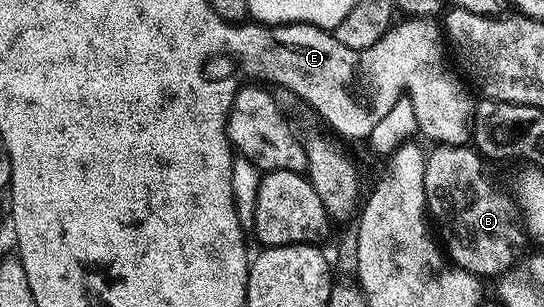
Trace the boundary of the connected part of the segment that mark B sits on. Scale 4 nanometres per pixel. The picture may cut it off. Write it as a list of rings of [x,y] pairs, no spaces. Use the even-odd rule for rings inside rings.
[[[437,144],[432,148],[426,153],[423,172],[425,205],[428,217],[441,229],[440,241],[448,257],[454,266],[462,266],[482,280],[508,274],[518,265],[517,257],[527,243],[518,199],[493,179],[485,167],[486,159],[472,145]]]

